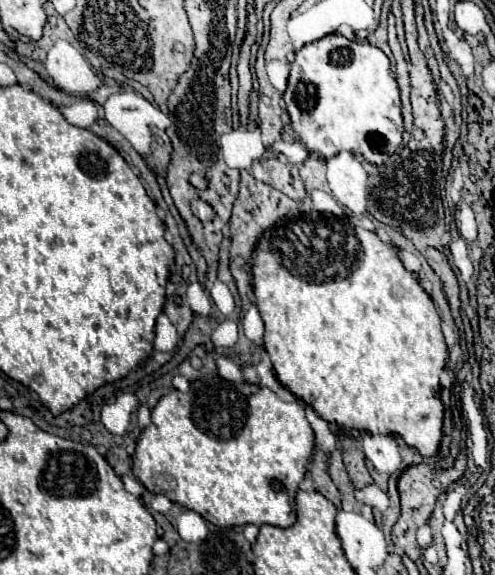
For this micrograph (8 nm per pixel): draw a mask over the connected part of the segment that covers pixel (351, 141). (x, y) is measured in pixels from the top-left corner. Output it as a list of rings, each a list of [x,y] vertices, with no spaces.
[[[325,35],[297,51],[295,61],[291,63],[287,89],[283,93],[287,115],[291,119],[289,125],[297,135],[297,141],[303,143],[309,153],[317,153],[321,159],[349,151],[365,157],[365,161],[371,165],[383,165],[401,145],[403,133],[399,89],[389,69],[391,63],[381,49],[349,41],[343,35]]]

